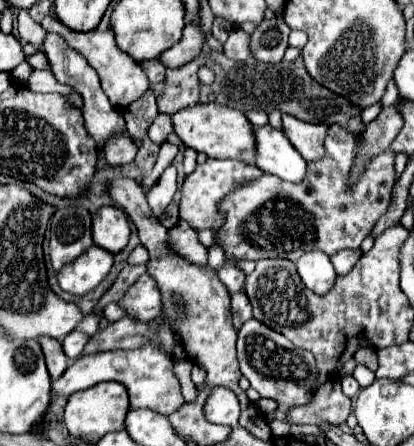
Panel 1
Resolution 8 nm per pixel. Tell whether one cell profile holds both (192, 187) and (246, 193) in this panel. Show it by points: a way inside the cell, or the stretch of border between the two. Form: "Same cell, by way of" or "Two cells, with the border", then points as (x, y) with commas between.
Two cells, with the border (222, 218), (222, 213), (218, 213), (217, 210), (218, 201), (221, 201), (228, 193), (234, 191), (239, 184), (259, 179), (264, 173)

